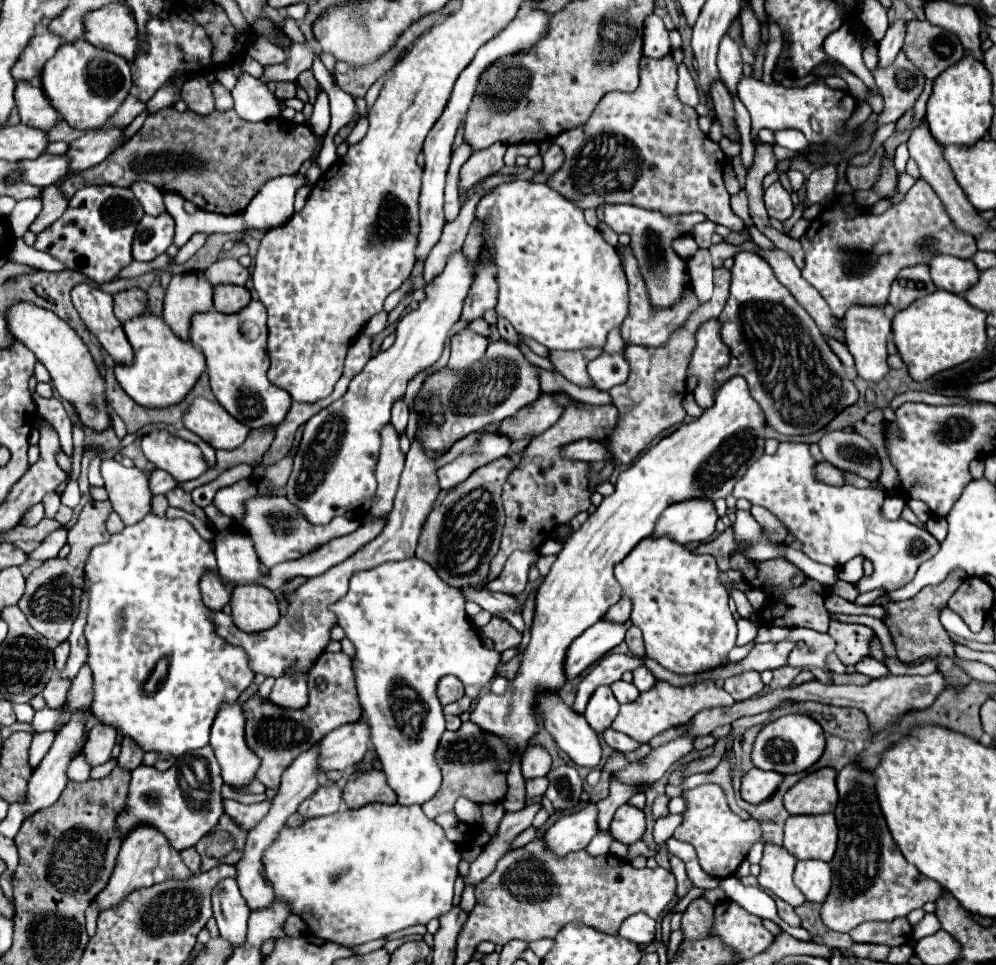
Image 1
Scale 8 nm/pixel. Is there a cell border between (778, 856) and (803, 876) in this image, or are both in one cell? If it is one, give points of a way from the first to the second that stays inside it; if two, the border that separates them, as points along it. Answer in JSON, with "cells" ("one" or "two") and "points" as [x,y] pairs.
{"cells":"two","points":[[798,861],[793,872],[793,882],[805,895],[806,901]]}

